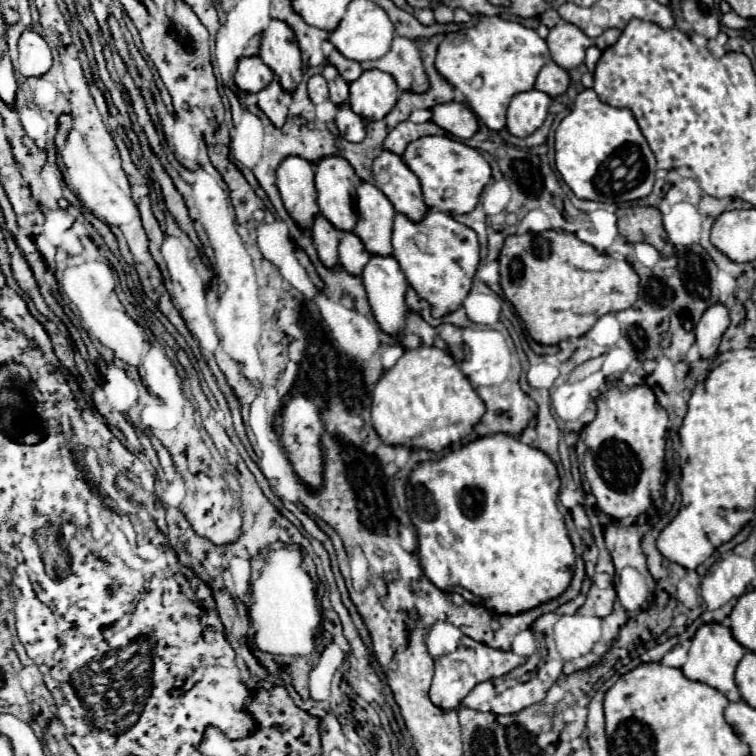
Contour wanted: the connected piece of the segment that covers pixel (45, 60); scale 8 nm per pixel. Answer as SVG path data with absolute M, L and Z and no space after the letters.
M27 29L19 39L19 73L23 77L41 77L51 69L53 55L47 41L35 31Z

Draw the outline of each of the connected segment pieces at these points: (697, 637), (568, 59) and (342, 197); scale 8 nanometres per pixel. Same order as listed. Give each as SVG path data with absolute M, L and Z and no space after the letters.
M705 623L693 635L691 647L689 647L689 657L687 657L685 665L681 667L681 671L691 681L701 681L701 683L707 683L709 687L719 689L729 701L739 701L741 695L739 695L733 675L735 675L735 667L743 655L745 655L745 647L735 641L729 627L725 627L721 623Z
M559 21L547 35L547 45L551 51L553 61L571 71L573 67L579 67L585 59L587 47L593 45L593 39L589 39L577 25Z
M339 155L319 159L315 173L317 205L323 217L327 217L337 229L353 231L357 223L355 213L355 187L359 177L351 163Z

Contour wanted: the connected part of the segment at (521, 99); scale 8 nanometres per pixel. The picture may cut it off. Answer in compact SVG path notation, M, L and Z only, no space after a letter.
M531 89L525 93L513 95L507 109L507 129L515 137L529 137L537 131L551 107L551 97L543 91Z

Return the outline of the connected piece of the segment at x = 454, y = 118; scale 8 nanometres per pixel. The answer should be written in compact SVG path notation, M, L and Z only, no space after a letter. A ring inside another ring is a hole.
M451 101L433 107L431 113L433 113L431 121L457 139L471 139L479 129L479 121L467 103Z

